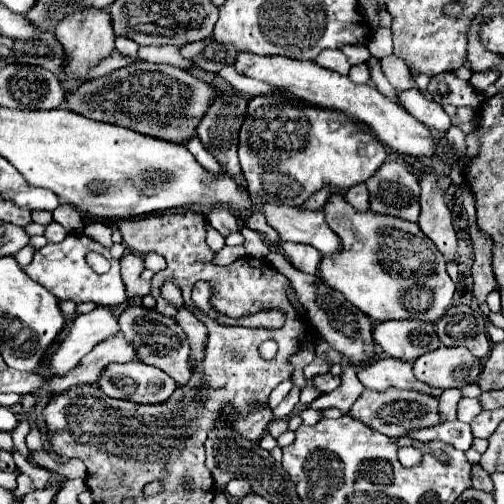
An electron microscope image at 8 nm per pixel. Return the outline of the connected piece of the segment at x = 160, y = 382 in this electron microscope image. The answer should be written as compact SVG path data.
M137 360L129 364L109 364L95 384L111 398L125 398L139 404L165 402L177 388L163 370Z

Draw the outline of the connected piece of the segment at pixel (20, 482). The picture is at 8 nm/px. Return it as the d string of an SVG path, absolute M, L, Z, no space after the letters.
M19 474L17 477L17 488L13 491L16 498L23 497L35 490L32 480L26 474Z

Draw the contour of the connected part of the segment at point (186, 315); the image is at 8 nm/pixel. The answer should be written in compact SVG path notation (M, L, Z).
M187 308L181 310L179 322L181 322L181 326L183 326L183 330L185 330L185 334L187 334L189 342L191 342L191 364L195 366L201 360L201 356L203 356L203 346L205 346L207 330Z

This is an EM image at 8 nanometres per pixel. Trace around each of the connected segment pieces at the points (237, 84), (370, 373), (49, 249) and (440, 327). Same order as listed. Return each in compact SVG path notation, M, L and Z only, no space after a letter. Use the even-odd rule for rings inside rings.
M225 66L221 68L219 72L221 78L225 78L235 90L247 94L247 96L257 96L257 94L269 94L269 92L275 92L275 88L271 84L265 84L261 80L255 80L255 78L249 78L249 76L243 76L243 74L237 74L237 70L233 66Z
M379 358L369 364L359 364L357 366L357 378L363 382L365 388L371 390L389 390L391 388L401 388L401 390L421 390L429 392L433 396L439 396L441 390L433 390L427 384L421 384L413 372L411 364L395 358Z
M81 232L79 234L67 234L67 238L63 242L59 242L59 244L49 242L41 250L37 250L35 256L33 256L33 262L27 266L25 272L29 274L31 280L45 286L59 300L95 302L97 306L107 306L107 308L121 306L129 300L125 296L125 284L123 284L121 274L119 274L119 260L115 260L105 246L97 244L95 240L89 240L89 236L85 236ZM89 250L95 250L95 252L103 254L111 262L111 270L107 274L95 274L89 268L89 264L85 262L85 254Z
M451 306L437 322L437 336L443 346L463 346L475 358L485 358L491 352L487 320L479 308Z

